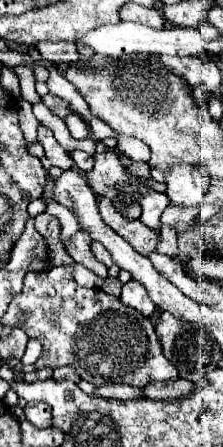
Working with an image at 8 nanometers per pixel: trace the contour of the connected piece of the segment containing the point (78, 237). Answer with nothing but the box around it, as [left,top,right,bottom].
[66,230,108,278]

